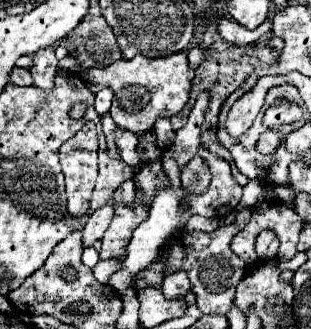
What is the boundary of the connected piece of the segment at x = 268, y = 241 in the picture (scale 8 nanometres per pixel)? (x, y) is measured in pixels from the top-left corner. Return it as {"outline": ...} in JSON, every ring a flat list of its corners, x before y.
{"outline":[[262,231,256,239,256,253,260,255,258,259,262,259,262,261,274,259,278,253,278,247,280,247,280,241,274,231]]}

